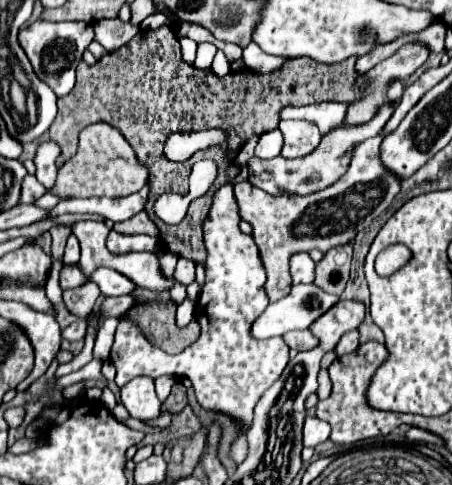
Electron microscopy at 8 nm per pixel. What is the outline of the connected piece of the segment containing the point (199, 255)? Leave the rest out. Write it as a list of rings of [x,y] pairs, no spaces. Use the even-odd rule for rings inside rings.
[[[168,26],[158,30],[138,32],[128,44],[116,52],[104,54],[94,66],[82,62],[76,70],[74,90],[58,100],[58,116],[50,126],[50,138],[60,146],[60,160],[68,160],[76,154],[78,134],[90,124],[106,122],[124,132],[124,138],[134,148],[136,156],[150,170],[150,198],[146,212],[150,220],[160,228],[160,248],[170,250],[182,258],[204,264],[206,248],[202,238],[202,222],[212,204],[216,188],[226,184],[238,174],[236,166],[226,160],[226,152],[196,152],[186,162],[170,162],[162,148],[166,138],[178,130],[210,130],[220,128],[228,136],[228,150],[238,150],[252,134],[264,134],[276,128],[278,110],[286,104],[306,106],[314,102],[348,102],[356,96],[356,58],[342,60],[340,64],[320,64],[308,58],[292,58],[284,64],[282,72],[260,76],[256,72],[236,72],[226,78],[218,78],[214,72],[190,68],[180,56],[178,36]],[[186,74],[190,74],[186,78]],[[210,156],[218,160],[218,178],[204,196],[196,198],[188,206],[186,218],[178,226],[166,226],[156,214],[152,214],[152,202],[166,194],[186,194],[188,176],[196,160]]]

